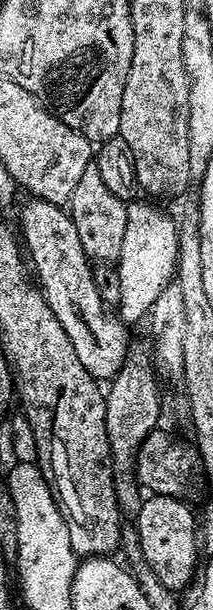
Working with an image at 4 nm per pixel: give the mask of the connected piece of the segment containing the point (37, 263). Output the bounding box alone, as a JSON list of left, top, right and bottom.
[20,198,131,381]

